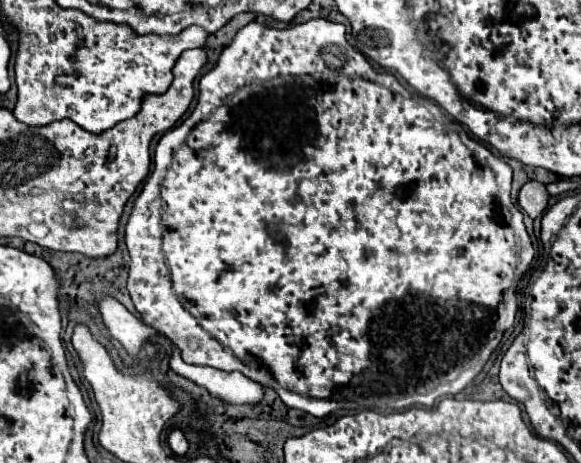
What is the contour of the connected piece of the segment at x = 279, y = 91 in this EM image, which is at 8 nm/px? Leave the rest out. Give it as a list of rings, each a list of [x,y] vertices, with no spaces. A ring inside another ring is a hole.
[[[312,19],[286,29],[248,23],[238,29],[234,39],[220,51],[216,65],[202,75],[198,83],[198,103],[194,111],[180,125],[166,131],[158,141],[154,151],[154,171],[146,177],[126,223],[126,247],[130,253],[128,291],[134,307],[146,325],[164,333],[178,345],[186,363],[208,365],[222,371],[240,371],[246,377],[260,381],[264,387],[272,387],[288,407],[306,411],[314,417],[326,417],[336,409],[356,407],[432,407],[436,399],[460,393],[484,369],[488,357],[500,345],[504,331],[515,323],[518,303],[514,295],[520,278],[530,269],[536,251],[523,222],[524,215],[510,199],[512,169],[488,149],[486,157],[480,153],[482,149],[474,149],[472,155],[470,147],[460,137],[463,128],[459,125],[456,129],[455,121],[439,106],[422,97],[410,83],[408,85],[412,93],[402,87],[391,72],[372,69],[368,59],[348,43],[346,27],[328,19]],[[328,73],[336,75],[328,81],[318,77]],[[378,89],[382,89],[382,105],[378,105]],[[236,193],[242,195],[242,201],[234,199]]]

